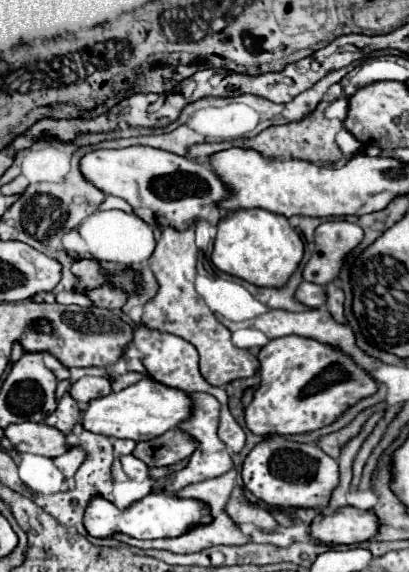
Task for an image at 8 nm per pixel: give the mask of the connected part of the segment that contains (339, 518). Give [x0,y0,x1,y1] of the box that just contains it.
[310,507,378,545]

